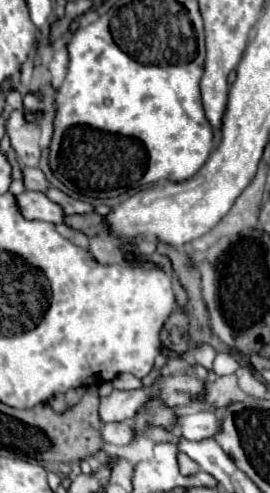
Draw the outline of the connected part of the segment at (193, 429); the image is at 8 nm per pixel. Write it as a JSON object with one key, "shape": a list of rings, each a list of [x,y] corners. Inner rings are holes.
{"shape":[[[209,410],[185,412],[177,416],[175,426],[187,440],[203,440],[215,436],[215,432],[219,430],[219,418]]]}

